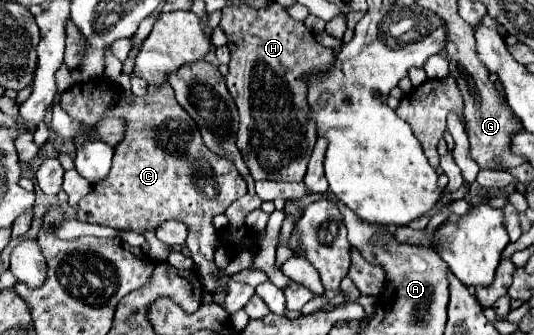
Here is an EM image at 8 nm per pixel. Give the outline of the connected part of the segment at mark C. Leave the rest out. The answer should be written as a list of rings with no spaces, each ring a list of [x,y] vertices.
[[[101,76],[97,80],[79,82],[65,90],[61,94],[61,106],[63,110],[81,124],[97,124],[103,118],[121,118],[125,122],[125,136],[115,146],[113,154],[113,166],[109,172],[109,178],[103,184],[93,186],[93,192],[89,192],[85,198],[77,204],[77,220],[89,222],[89,224],[103,224],[119,230],[133,230],[137,234],[145,234],[147,230],[157,230],[157,227],[168,219],[179,220],[188,228],[186,247],[191,252],[191,258],[199,266],[201,284],[207,292],[217,292],[219,280],[218,267],[214,262],[216,250],[217,230],[213,226],[213,216],[223,214],[237,198],[241,198],[247,192],[245,180],[239,176],[237,168],[219,156],[215,156],[201,140],[201,134],[197,130],[197,124],[193,118],[177,104],[173,88],[165,82],[161,88],[149,88],[145,96],[127,96],[121,92],[113,80]]]

